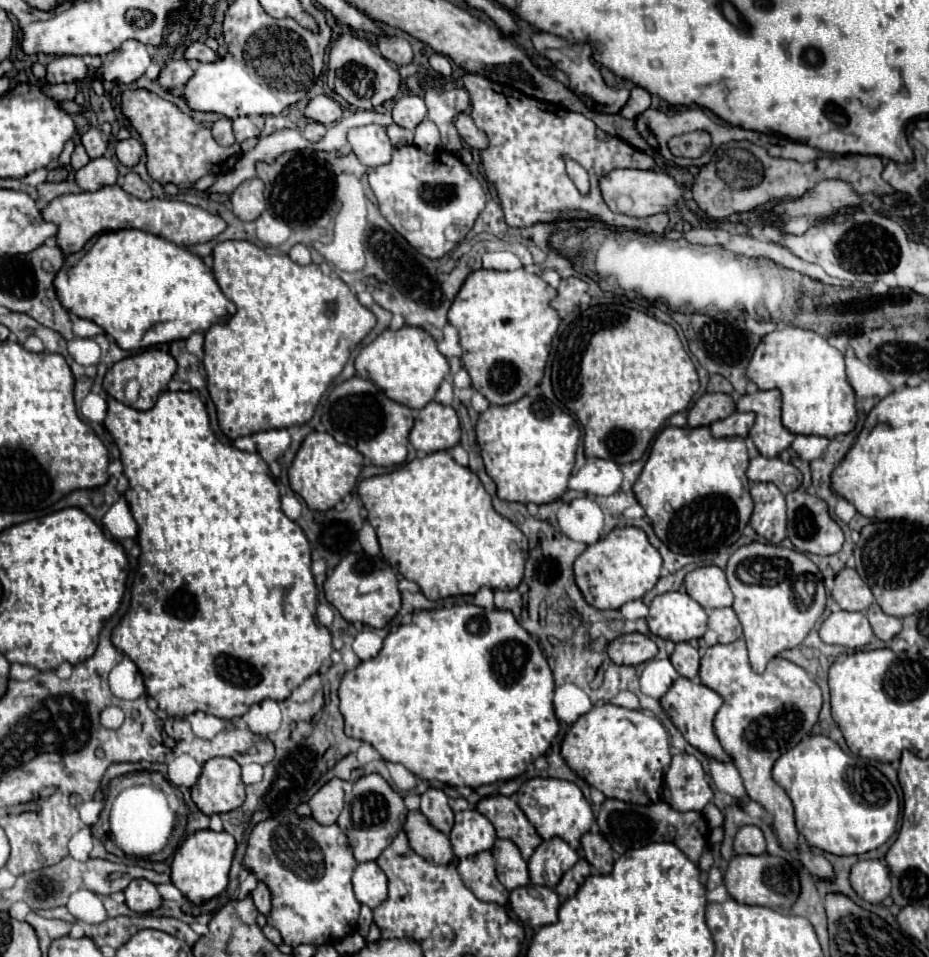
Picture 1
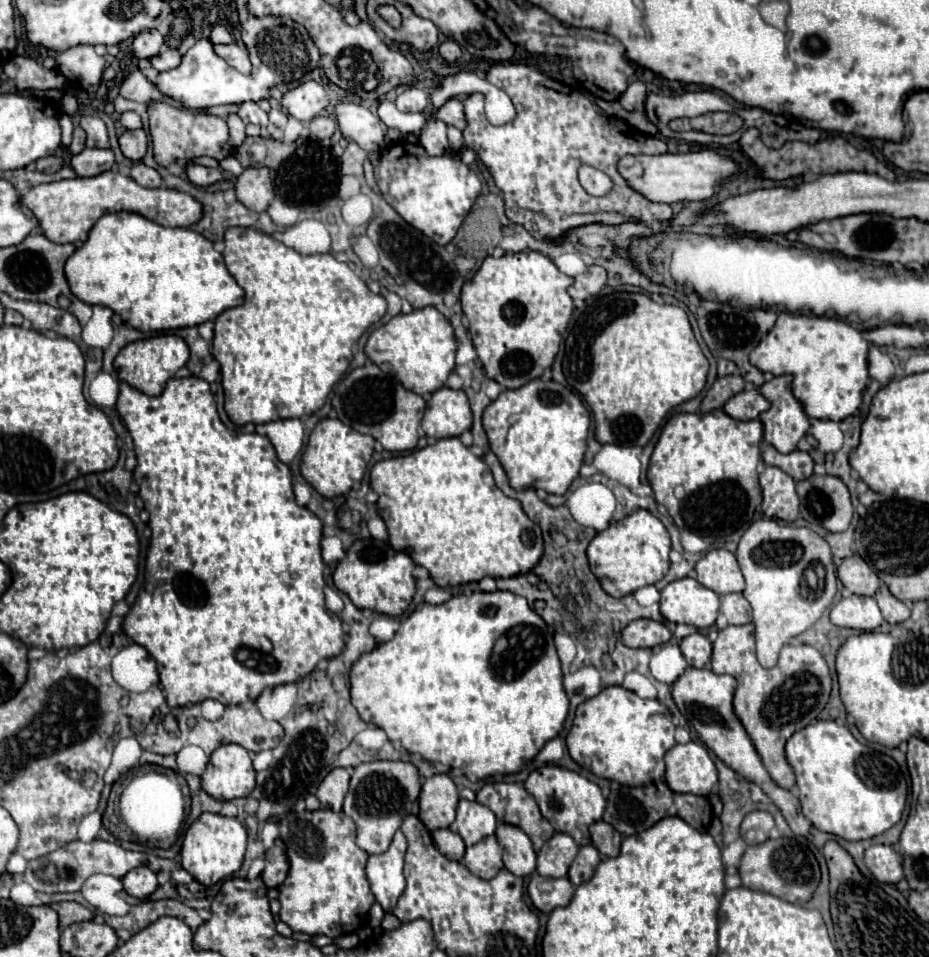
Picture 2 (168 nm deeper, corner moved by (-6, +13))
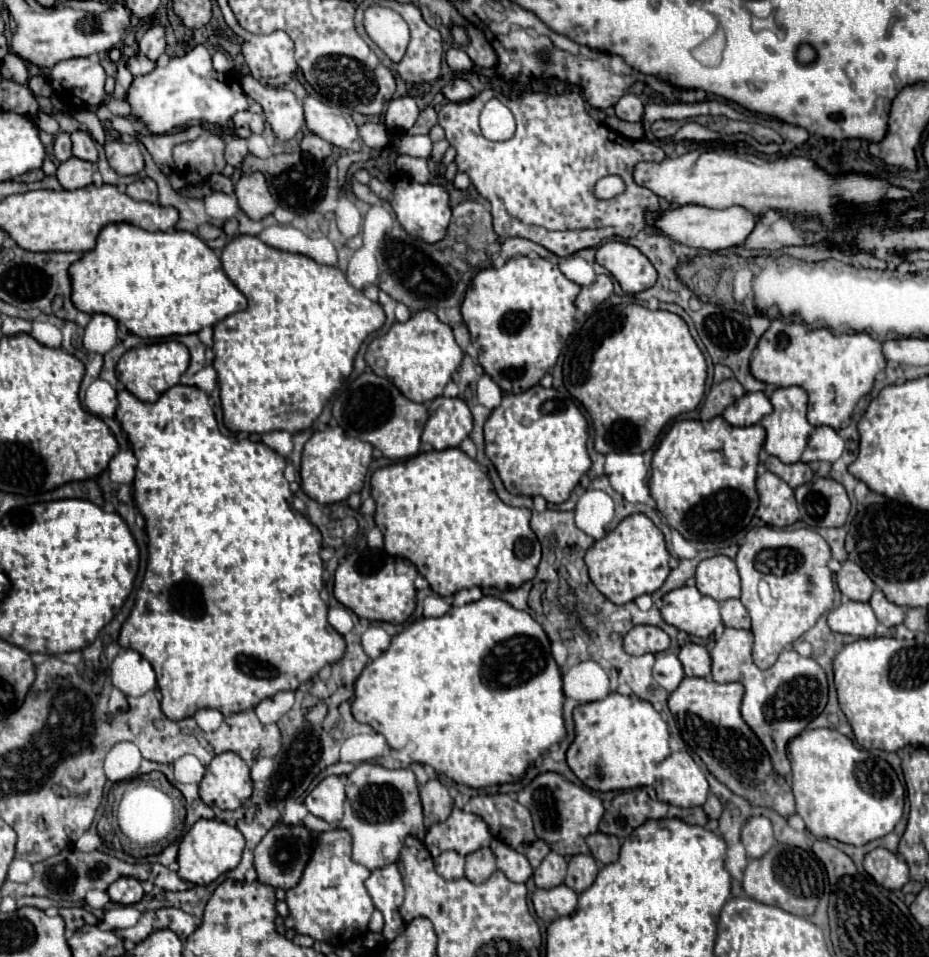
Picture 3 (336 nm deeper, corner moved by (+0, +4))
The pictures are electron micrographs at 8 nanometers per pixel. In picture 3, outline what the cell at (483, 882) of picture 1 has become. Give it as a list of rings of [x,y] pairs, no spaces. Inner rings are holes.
[[[478,849],[470,855],[466,855],[466,879],[472,883],[484,883],[492,873],[496,871],[494,853],[486,849]]]

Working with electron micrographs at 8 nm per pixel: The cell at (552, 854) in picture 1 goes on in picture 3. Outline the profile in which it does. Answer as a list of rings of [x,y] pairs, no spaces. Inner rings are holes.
[[[550,851],[544,861],[540,863],[538,869],[534,869],[534,881],[536,881],[536,887],[542,887],[542,889],[550,889],[550,887],[558,887],[564,883],[566,879],[566,859],[560,855],[560,853],[554,853]]]

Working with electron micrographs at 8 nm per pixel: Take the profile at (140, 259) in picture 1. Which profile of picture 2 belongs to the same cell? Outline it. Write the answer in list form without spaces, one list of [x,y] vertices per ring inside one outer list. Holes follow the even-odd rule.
[[[114,212],[114,214],[104,214],[92,228],[88,240],[68,258],[68,264],[66,264],[66,276],[68,276],[68,284],[72,288],[72,294],[86,302],[86,304],[100,304],[100,306],[106,306],[110,310],[114,310],[116,314],[120,314],[124,318],[126,324],[130,324],[132,328],[140,330],[140,332],[164,332],[164,330],[174,330],[174,328],[186,328],[186,326],[198,326],[202,322],[208,322],[208,320],[216,320],[218,314],[222,314],[224,310],[228,308],[234,308],[234,306],[240,306],[244,302],[244,290],[238,286],[238,282],[230,276],[230,272],[226,270],[226,264],[224,264],[224,258],[220,252],[214,250],[212,242],[208,238],[204,238],[202,234],[190,230],[190,228],[166,228],[166,226],[160,226],[140,214],[134,214],[134,212]]]

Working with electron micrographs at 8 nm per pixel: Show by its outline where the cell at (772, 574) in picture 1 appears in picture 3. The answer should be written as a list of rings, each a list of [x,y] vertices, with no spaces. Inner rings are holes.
[[[764,525],[746,533],[734,561],[742,579],[740,601],[752,619],[752,659],[758,669],[770,669],[780,651],[790,647],[832,609],[834,587],[828,569],[830,547],[812,529],[778,529]],[[762,585],[768,587],[766,597],[760,593]]]

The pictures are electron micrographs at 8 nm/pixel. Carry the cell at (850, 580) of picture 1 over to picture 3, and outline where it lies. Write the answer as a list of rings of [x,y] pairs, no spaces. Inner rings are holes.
[[[852,561],[842,563],[842,569],[836,573],[836,583],[842,595],[852,601],[868,601],[876,589],[872,579]]]

